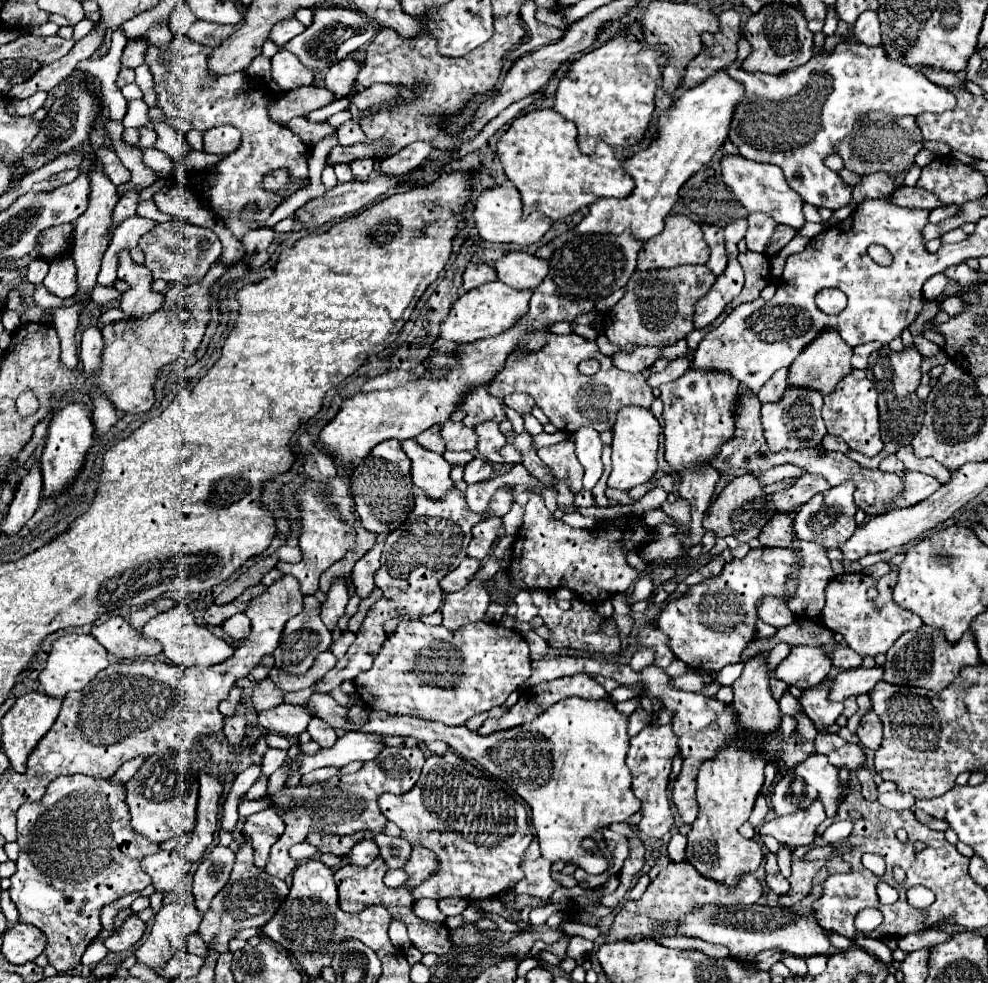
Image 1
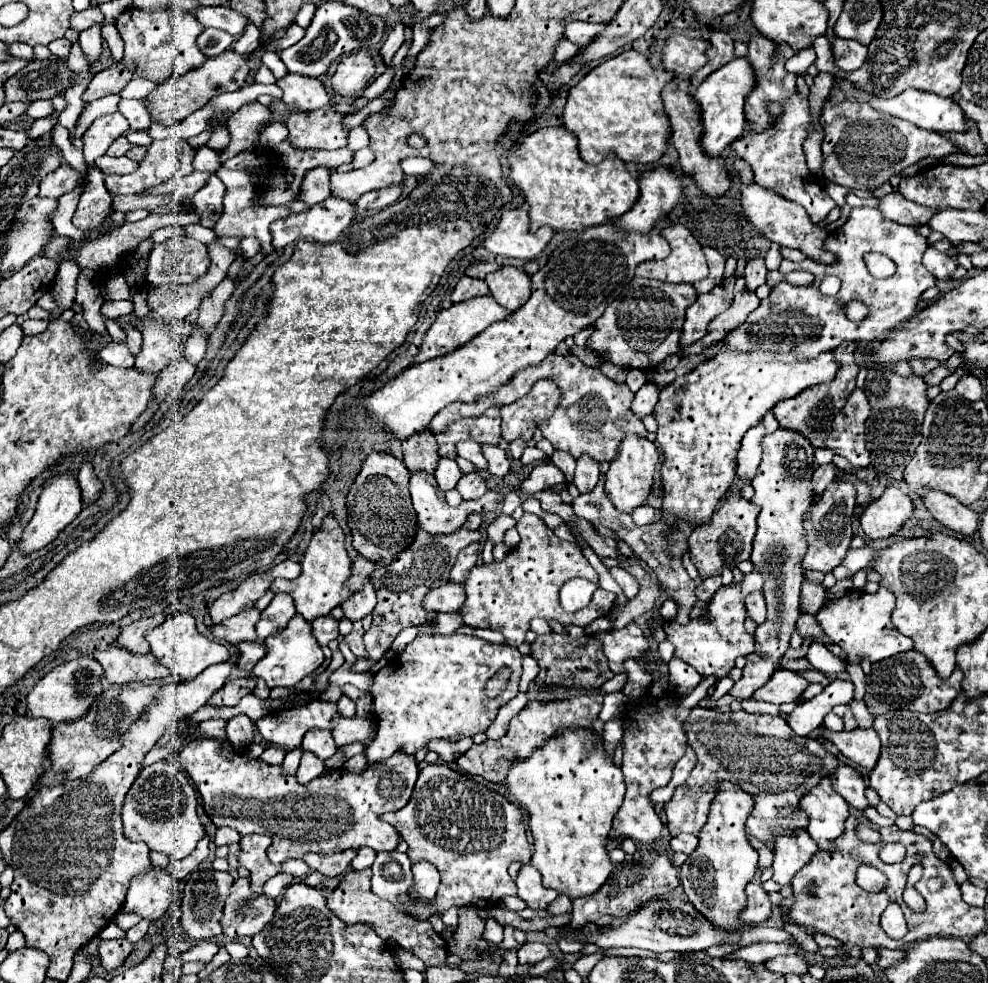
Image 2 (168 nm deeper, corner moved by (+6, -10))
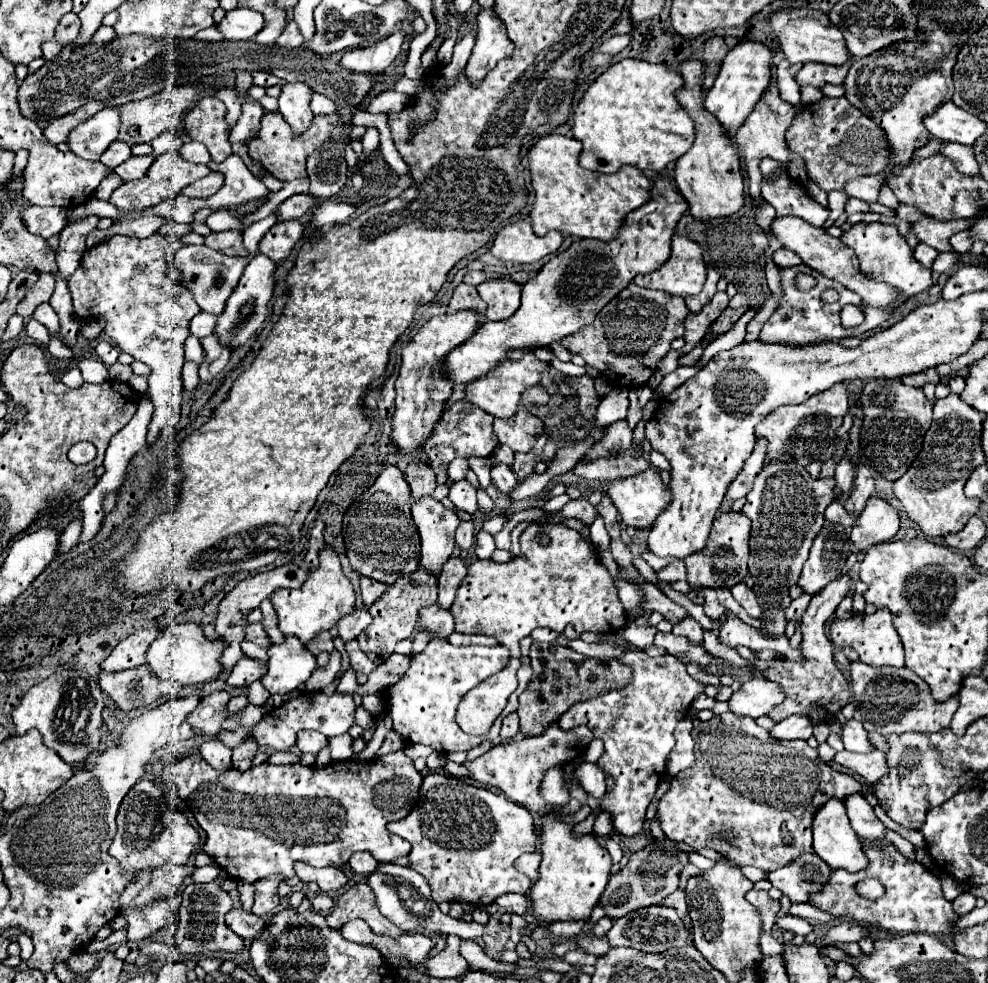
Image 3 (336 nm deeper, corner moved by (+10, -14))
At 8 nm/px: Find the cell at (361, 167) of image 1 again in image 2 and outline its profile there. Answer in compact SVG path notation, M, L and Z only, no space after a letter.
M362 148L362 150L358 150L358 152L354 154L352 164L354 164L354 168L364 168L364 166L368 166L372 160L374 160L372 150L370 150L370 148Z

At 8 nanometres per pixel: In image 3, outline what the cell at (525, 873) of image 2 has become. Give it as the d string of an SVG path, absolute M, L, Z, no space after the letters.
M538 851L520 856L520 858L516 860L516 870L520 870L520 872L528 874L528 876L532 878L532 882L536 882L536 878L538 878L538 866L540 866L541 857L541 853Z

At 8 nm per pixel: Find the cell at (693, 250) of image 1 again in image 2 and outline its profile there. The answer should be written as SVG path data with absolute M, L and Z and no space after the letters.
M670 224L662 228L662 236L668 240L672 252L664 260L648 260L638 264L636 276L654 278L672 284L694 284L708 276L706 256L698 240L682 224Z

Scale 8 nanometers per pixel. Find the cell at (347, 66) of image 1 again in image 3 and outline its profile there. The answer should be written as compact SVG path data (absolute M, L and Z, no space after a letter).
M396 30L388 38L376 42L374 46L346 50L340 64L354 72L366 72L366 74L384 72L400 54L402 42L404 42L404 32Z

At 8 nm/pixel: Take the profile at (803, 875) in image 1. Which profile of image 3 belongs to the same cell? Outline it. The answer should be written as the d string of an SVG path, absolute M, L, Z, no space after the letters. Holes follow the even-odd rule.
M892 844L880 846L864 846L864 852L870 860L870 866L862 872L850 874L844 870L834 870L830 882L812 896L812 906L834 914L838 920L854 920L862 924L878 924L884 930L894 934L910 934L910 932L926 932L926 934L950 934L952 924L958 920L952 910L952 902L942 896L942 888L936 876L932 876L922 864L908 862ZM868 876L876 876L886 892L878 900L866 900L856 892L856 884Z

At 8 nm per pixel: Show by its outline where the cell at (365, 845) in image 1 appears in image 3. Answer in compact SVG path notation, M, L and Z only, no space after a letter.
M356 852L350 858L350 866L352 866L352 870L356 874L368 876L368 874L372 874L378 868L378 862L374 860L374 856L370 852Z

